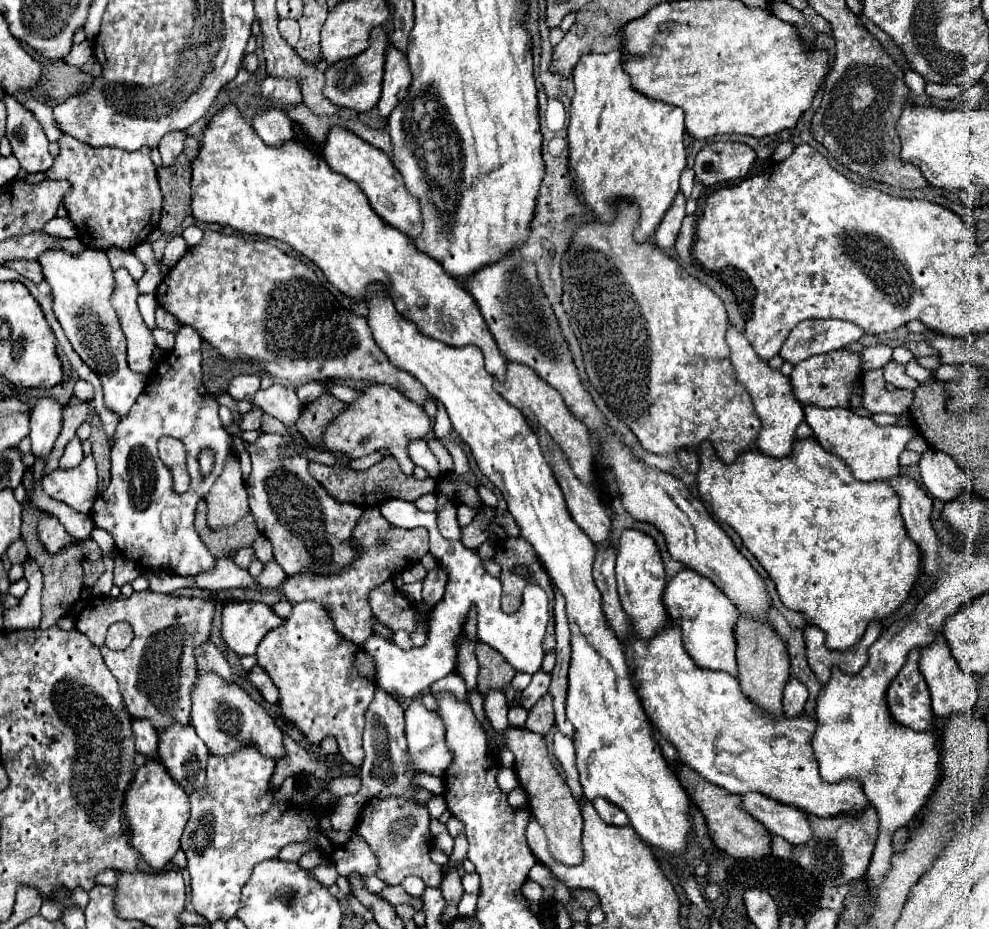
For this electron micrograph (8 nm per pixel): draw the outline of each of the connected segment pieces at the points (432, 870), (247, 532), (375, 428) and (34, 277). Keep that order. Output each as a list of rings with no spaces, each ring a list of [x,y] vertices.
[[[372,798],[364,804],[360,812],[356,836],[364,838],[378,860],[376,876],[386,884],[400,884],[406,876],[420,876],[426,886],[438,888],[442,880],[442,868],[430,860],[432,836],[430,836],[430,816],[424,806],[414,802],[404,802],[404,798]]]
[[[204,500],[196,508],[196,530],[198,530],[200,538],[204,540],[204,544],[208,546],[208,550],[216,558],[222,558],[226,554],[232,554],[234,550],[252,546],[252,540],[260,534],[256,530],[252,514],[246,514],[242,520],[238,520],[232,526],[222,528],[222,530],[210,530],[208,522],[206,522],[206,502]]]
[[[370,384],[362,388],[360,396],[348,402],[344,410],[326,426],[320,450],[342,454],[350,460],[372,452],[388,450],[388,454],[392,454],[400,462],[402,472],[412,476],[414,462],[408,458],[408,444],[430,436],[428,428],[430,428],[430,418],[426,416],[422,406],[418,408],[404,394],[400,394],[388,384]]]
[[[8,260],[8,262],[4,262],[2,266],[6,266],[6,268],[12,268],[12,270],[20,272],[22,276],[30,278],[30,280],[32,280],[32,282],[36,282],[36,284],[40,284],[40,282],[44,280],[44,276],[42,276],[42,268],[40,268],[40,264],[38,264],[38,262],[24,262],[24,260]]]

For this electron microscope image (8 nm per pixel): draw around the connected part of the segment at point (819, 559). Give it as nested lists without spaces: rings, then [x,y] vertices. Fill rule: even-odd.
[[[814,438],[808,440],[796,440],[794,442],[794,450],[790,456],[786,458],[768,458],[764,454],[758,454],[758,450],[750,450],[738,456],[738,460],[734,464],[724,464],[720,462],[720,458],[716,456],[712,446],[700,446],[700,470],[698,470],[698,492],[700,498],[704,496],[704,500],[710,504],[712,512],[726,524],[730,524],[736,534],[742,538],[742,544],[756,556],[756,560],[764,566],[764,570],[768,572],[768,576],[772,578],[772,582],[776,584],[776,590],[780,594],[780,600],[784,602],[786,608],[796,610],[800,614],[804,614],[812,626],[818,626],[820,630],[824,630],[828,634],[826,638],[826,646],[832,650],[848,650],[854,644],[860,642],[860,638],[864,636],[868,624],[872,620],[882,620],[890,614],[894,614],[902,602],[906,602],[906,598],[910,596],[910,590],[920,574],[920,566],[922,566],[922,558],[920,558],[920,548],[910,540],[904,520],[900,516],[900,496],[892,490],[890,484],[886,482],[860,482],[850,474],[850,468],[834,454],[826,452]]]

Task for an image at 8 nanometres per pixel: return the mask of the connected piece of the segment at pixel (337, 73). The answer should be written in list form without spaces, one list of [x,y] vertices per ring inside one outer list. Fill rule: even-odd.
[[[378,26],[370,34],[370,46],[364,54],[358,54],[356,58],[350,58],[346,62],[336,62],[326,70],[326,86],[324,96],[328,100],[336,102],[342,108],[350,108],[354,112],[368,112],[378,104],[380,92],[382,92],[382,76],[384,76],[384,52],[390,46],[388,32]]]

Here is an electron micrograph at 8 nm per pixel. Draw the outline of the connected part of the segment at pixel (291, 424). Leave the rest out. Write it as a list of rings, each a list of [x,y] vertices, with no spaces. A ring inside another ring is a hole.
[[[280,384],[270,386],[268,390],[258,390],[254,396],[254,402],[270,416],[278,418],[286,428],[290,428],[292,438],[304,446],[304,448],[314,448],[296,428],[296,421],[298,420],[298,413],[302,404],[299,401],[296,391]]]

